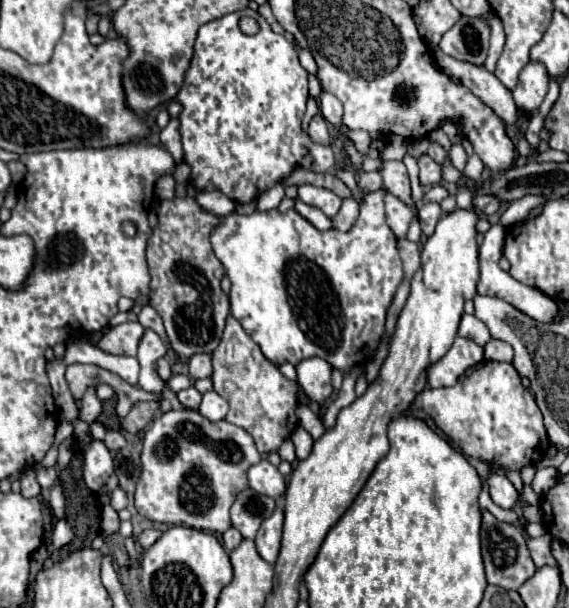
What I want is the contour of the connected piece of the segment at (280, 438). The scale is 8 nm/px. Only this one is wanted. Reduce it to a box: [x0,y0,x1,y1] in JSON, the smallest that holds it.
[212,316,298,454]

